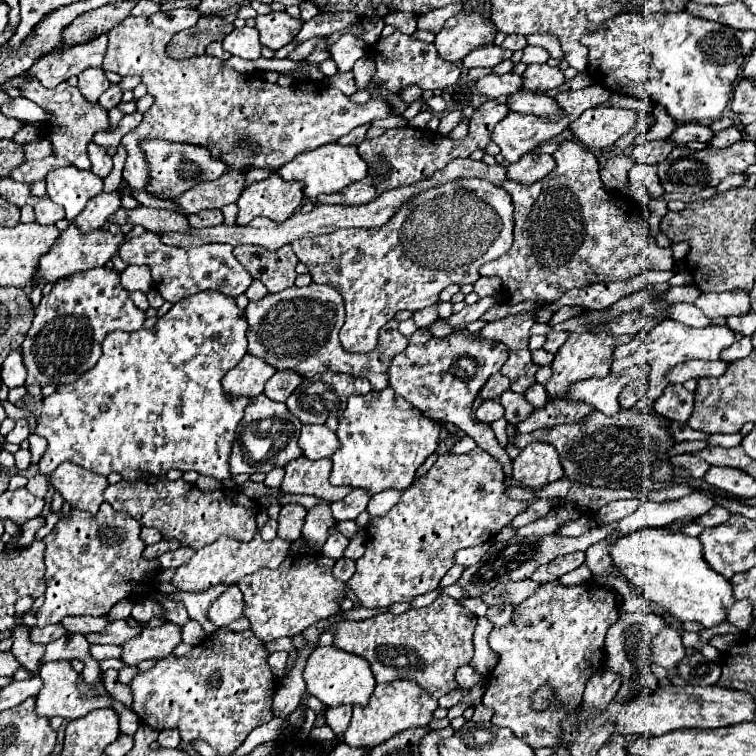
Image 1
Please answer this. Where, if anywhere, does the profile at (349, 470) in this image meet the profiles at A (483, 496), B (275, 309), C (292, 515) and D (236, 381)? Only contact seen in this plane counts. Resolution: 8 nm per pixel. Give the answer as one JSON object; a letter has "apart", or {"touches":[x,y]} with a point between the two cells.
{"A":{"touches":[409,486]},"B":{"touches":[381,389]},"C":"apart","D":"apart"}

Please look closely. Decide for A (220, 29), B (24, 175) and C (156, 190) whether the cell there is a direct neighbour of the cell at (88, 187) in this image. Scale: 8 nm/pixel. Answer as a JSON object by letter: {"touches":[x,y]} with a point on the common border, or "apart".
{"A":"apart","B":{"touches":[53,169]},"C":"apart"}

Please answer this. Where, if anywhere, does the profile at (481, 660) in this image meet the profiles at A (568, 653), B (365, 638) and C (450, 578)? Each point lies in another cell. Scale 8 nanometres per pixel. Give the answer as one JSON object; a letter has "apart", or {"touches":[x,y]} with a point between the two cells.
{"A":{"touches":[491,650]},"B":{"touches":[472,641]},"C":"apart"}

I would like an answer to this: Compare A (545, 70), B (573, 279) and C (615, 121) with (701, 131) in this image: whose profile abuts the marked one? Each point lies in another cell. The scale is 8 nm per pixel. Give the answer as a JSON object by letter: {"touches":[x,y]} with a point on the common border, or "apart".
{"A":"apart","B":"apart","C":"apart"}

